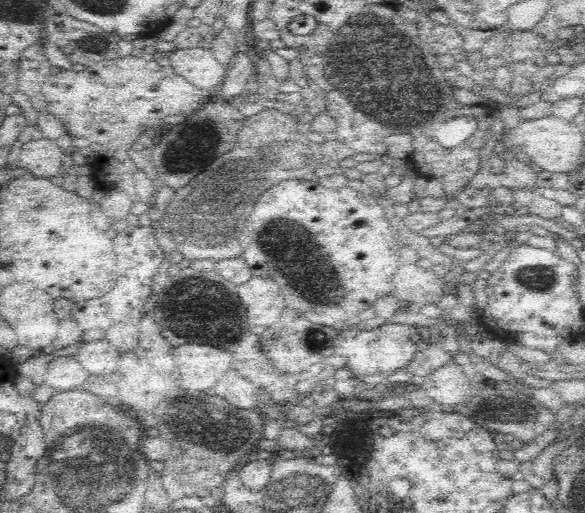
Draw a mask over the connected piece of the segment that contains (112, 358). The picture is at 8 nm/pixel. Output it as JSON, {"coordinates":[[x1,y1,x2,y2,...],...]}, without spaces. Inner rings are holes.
{"coordinates":[[106,337,90,342,85,341,79,344,73,353,90,375,100,376,110,374,116,369,121,354]]}

